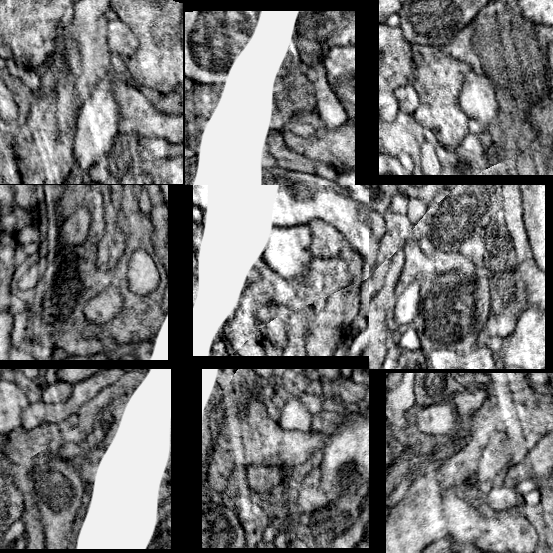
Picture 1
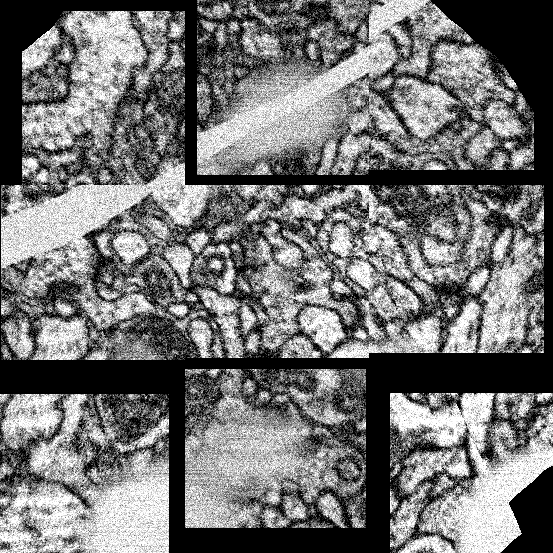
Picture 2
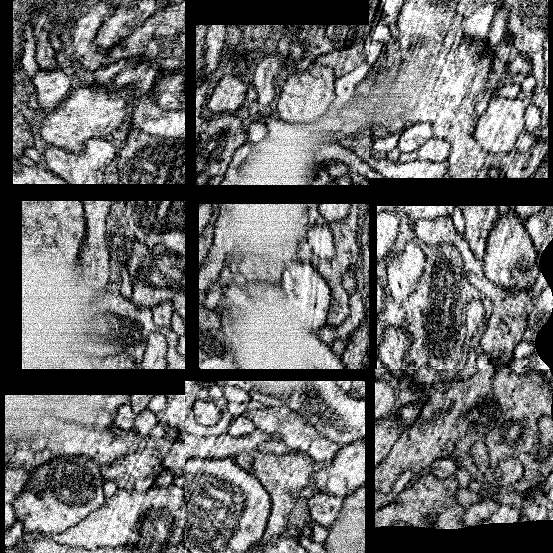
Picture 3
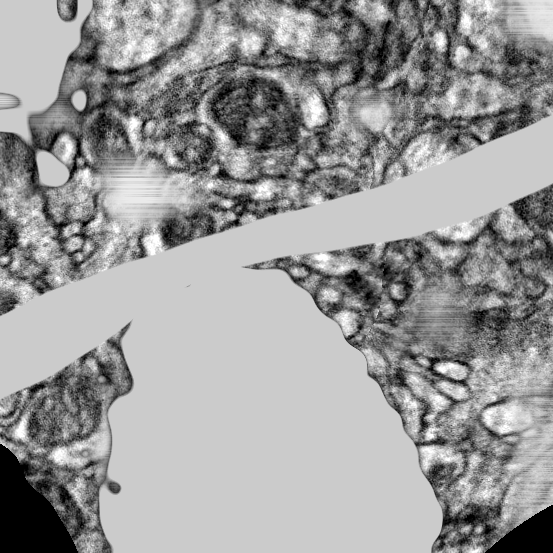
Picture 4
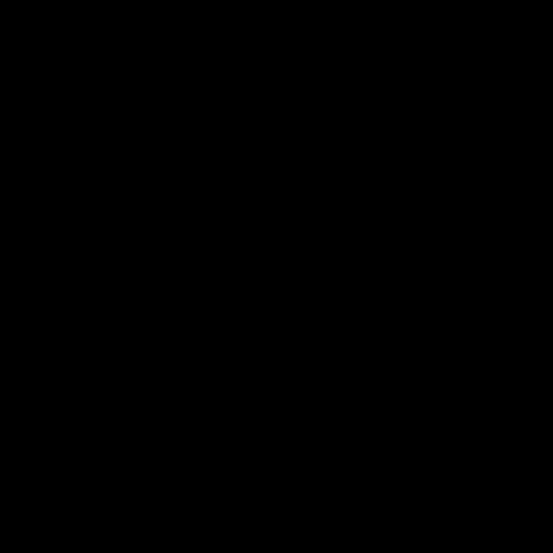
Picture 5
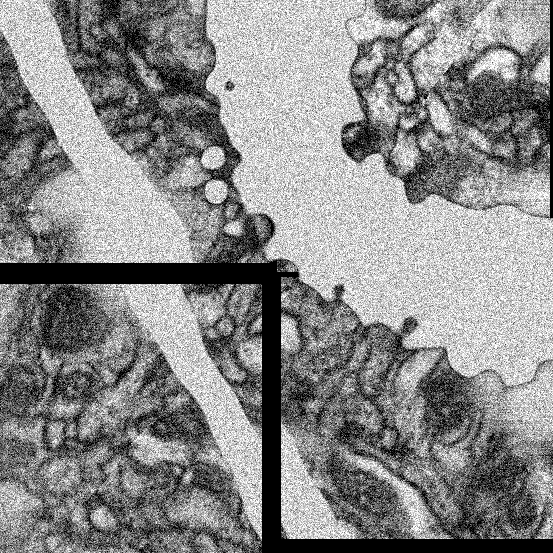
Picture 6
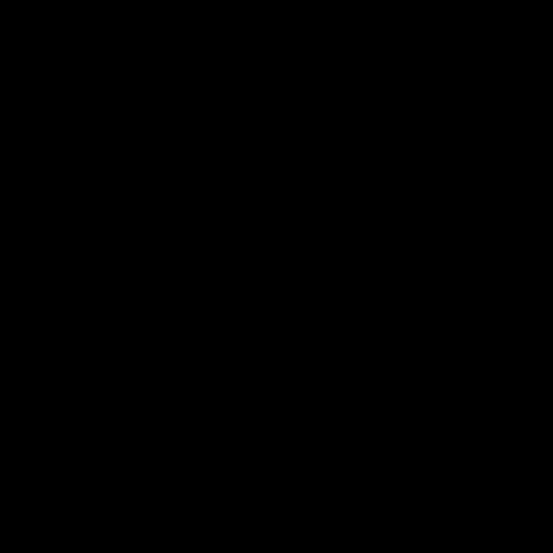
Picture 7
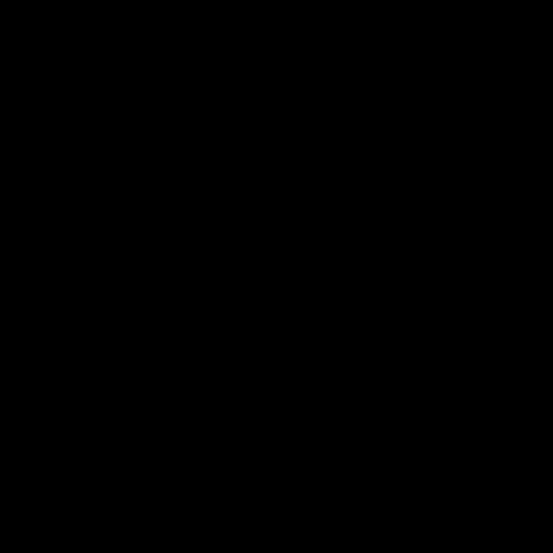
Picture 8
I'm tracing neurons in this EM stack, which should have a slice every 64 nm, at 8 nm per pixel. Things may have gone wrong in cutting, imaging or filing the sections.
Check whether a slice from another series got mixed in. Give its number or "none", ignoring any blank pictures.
none

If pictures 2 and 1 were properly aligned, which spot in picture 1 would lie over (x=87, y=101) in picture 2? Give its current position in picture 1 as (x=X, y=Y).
(x=409, y=539)

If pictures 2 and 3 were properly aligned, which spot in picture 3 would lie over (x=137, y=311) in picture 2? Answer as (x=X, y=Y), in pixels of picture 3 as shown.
(x=179, y=132)

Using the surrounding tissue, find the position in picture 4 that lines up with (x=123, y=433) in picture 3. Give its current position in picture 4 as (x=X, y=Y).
(x=59, y=237)

